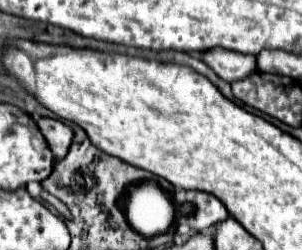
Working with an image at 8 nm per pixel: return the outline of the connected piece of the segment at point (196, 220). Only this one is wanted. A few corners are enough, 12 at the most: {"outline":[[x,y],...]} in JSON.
{"outline":[[177,189],[177,205],[191,203],[191,215],[177,215],[195,231],[205,231],[229,217],[217,197]]}

